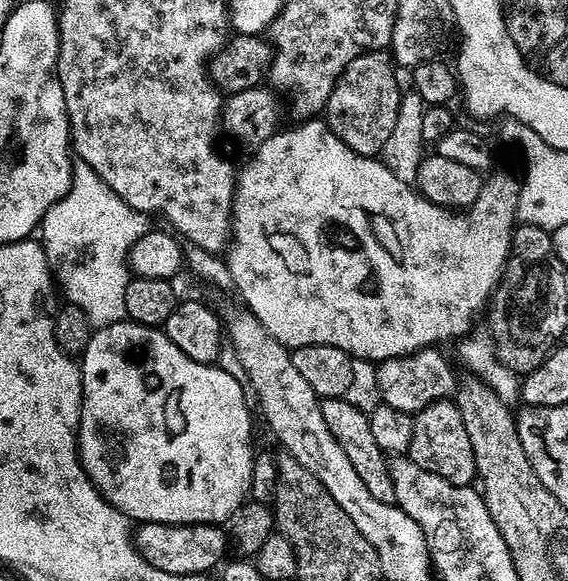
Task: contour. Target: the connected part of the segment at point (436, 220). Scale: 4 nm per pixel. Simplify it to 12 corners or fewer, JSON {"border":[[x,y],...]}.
{"border":[[321,118],[252,149],[232,287],[283,347],[464,337],[509,176],[438,208]]}

